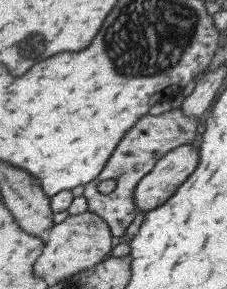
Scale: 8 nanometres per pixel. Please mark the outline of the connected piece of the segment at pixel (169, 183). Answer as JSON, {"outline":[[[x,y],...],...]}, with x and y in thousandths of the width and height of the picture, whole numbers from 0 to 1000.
{"outline":[[[793,502],[736,526],[590,661],[590,706],[608,730],[665,730],[718,709],[780,651],[850,599],[877,557],[859,505]]]}

